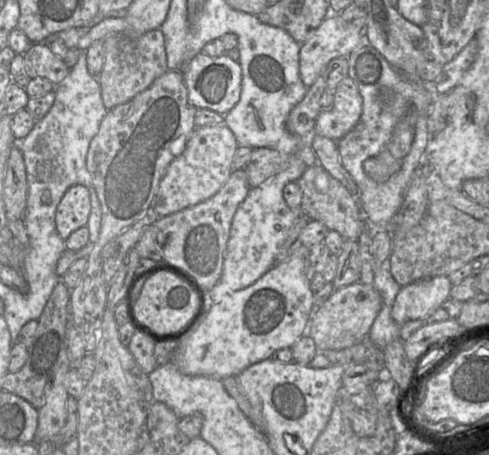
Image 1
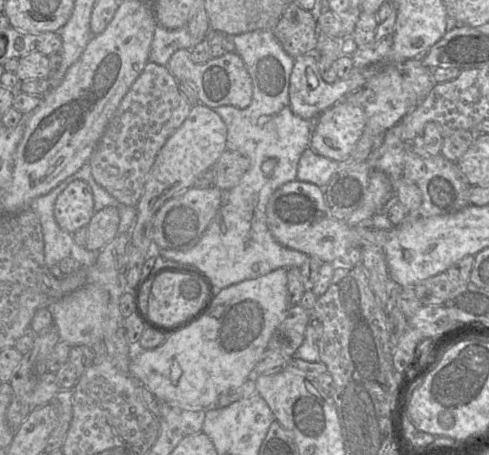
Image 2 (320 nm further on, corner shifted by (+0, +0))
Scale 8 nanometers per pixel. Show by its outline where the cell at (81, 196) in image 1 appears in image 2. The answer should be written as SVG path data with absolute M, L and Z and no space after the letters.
M86 181L71 182L56 199L54 217L66 232L73 234L80 228L87 227L93 215L93 193Z

